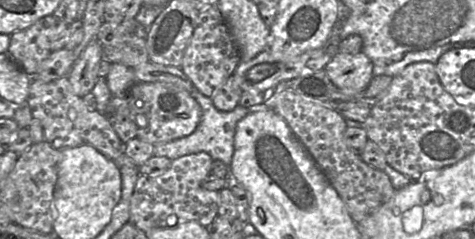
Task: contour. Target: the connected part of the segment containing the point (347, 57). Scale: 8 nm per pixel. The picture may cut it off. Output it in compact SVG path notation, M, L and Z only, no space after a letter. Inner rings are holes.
M361 51L355 54L336 53L324 70L340 89L363 90L373 77L373 63Z

